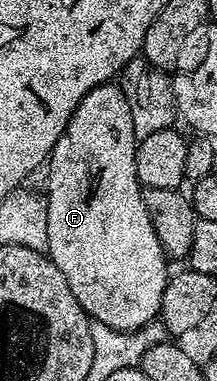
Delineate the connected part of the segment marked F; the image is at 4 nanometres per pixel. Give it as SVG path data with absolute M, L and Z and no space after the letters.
M116 82L101 83L95 89L91 89L79 101L75 113L67 121L65 132L55 141L53 151L49 154L47 168L49 167L49 191L45 195L47 201L47 245L48 256L53 260L54 265L67 277L67 285L71 285L71 293L79 301L79 305L84 309L90 320L110 326L111 329L123 332L139 332L141 328L158 318L163 299L163 289L167 285L171 274L170 264L167 262L165 251L159 245L159 237L155 233L155 225L143 205L143 190L140 181L137 179L137 148L139 140L135 133L135 125L131 125L131 105L127 105L127 97L121 92L120 86Z

